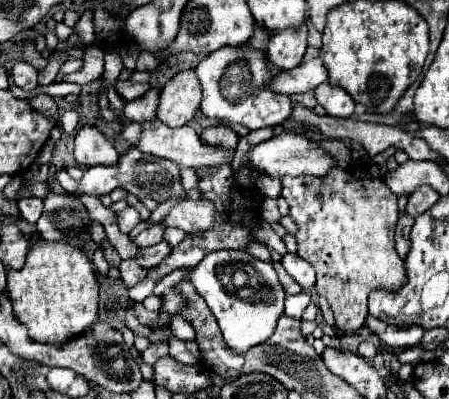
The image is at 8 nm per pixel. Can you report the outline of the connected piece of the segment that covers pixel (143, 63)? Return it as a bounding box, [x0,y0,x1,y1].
[136,51,160,72]

